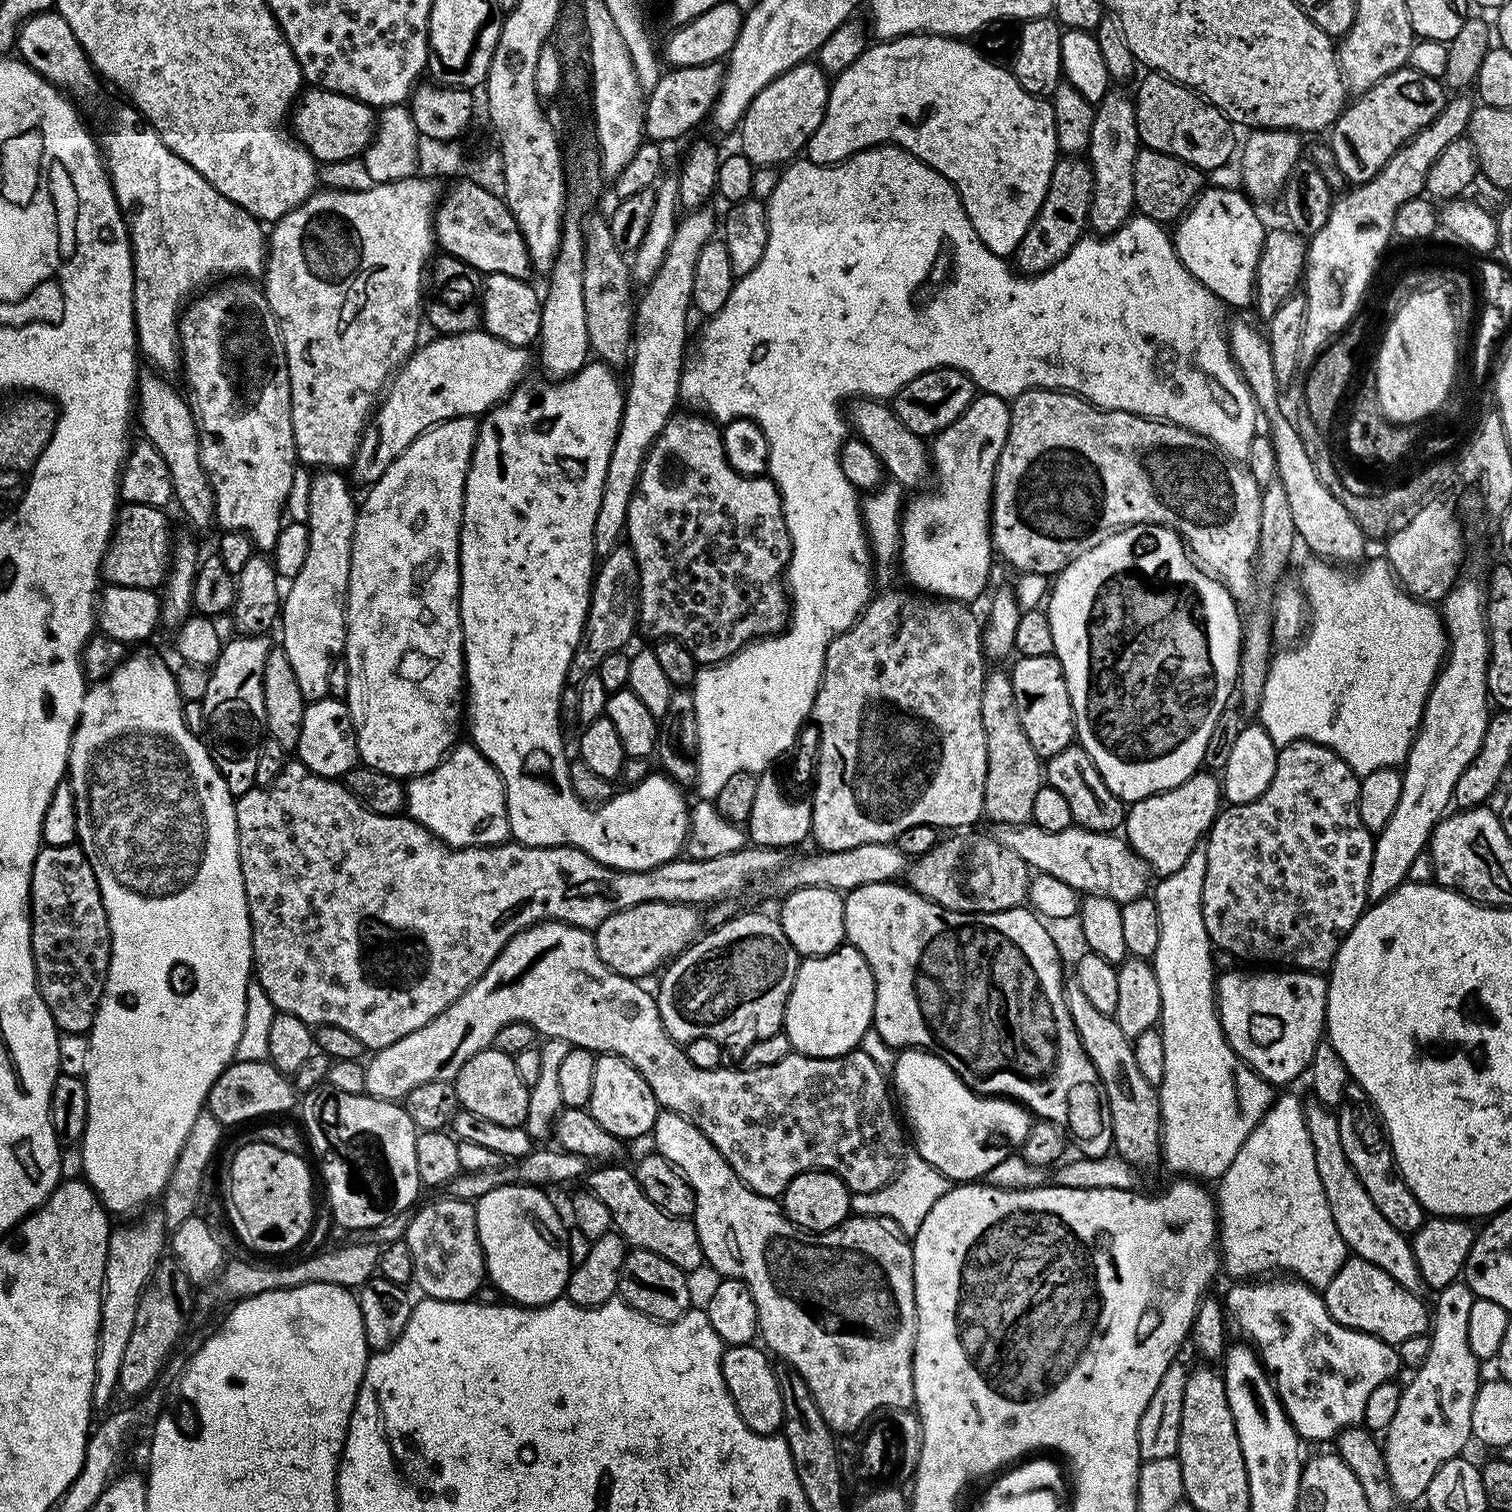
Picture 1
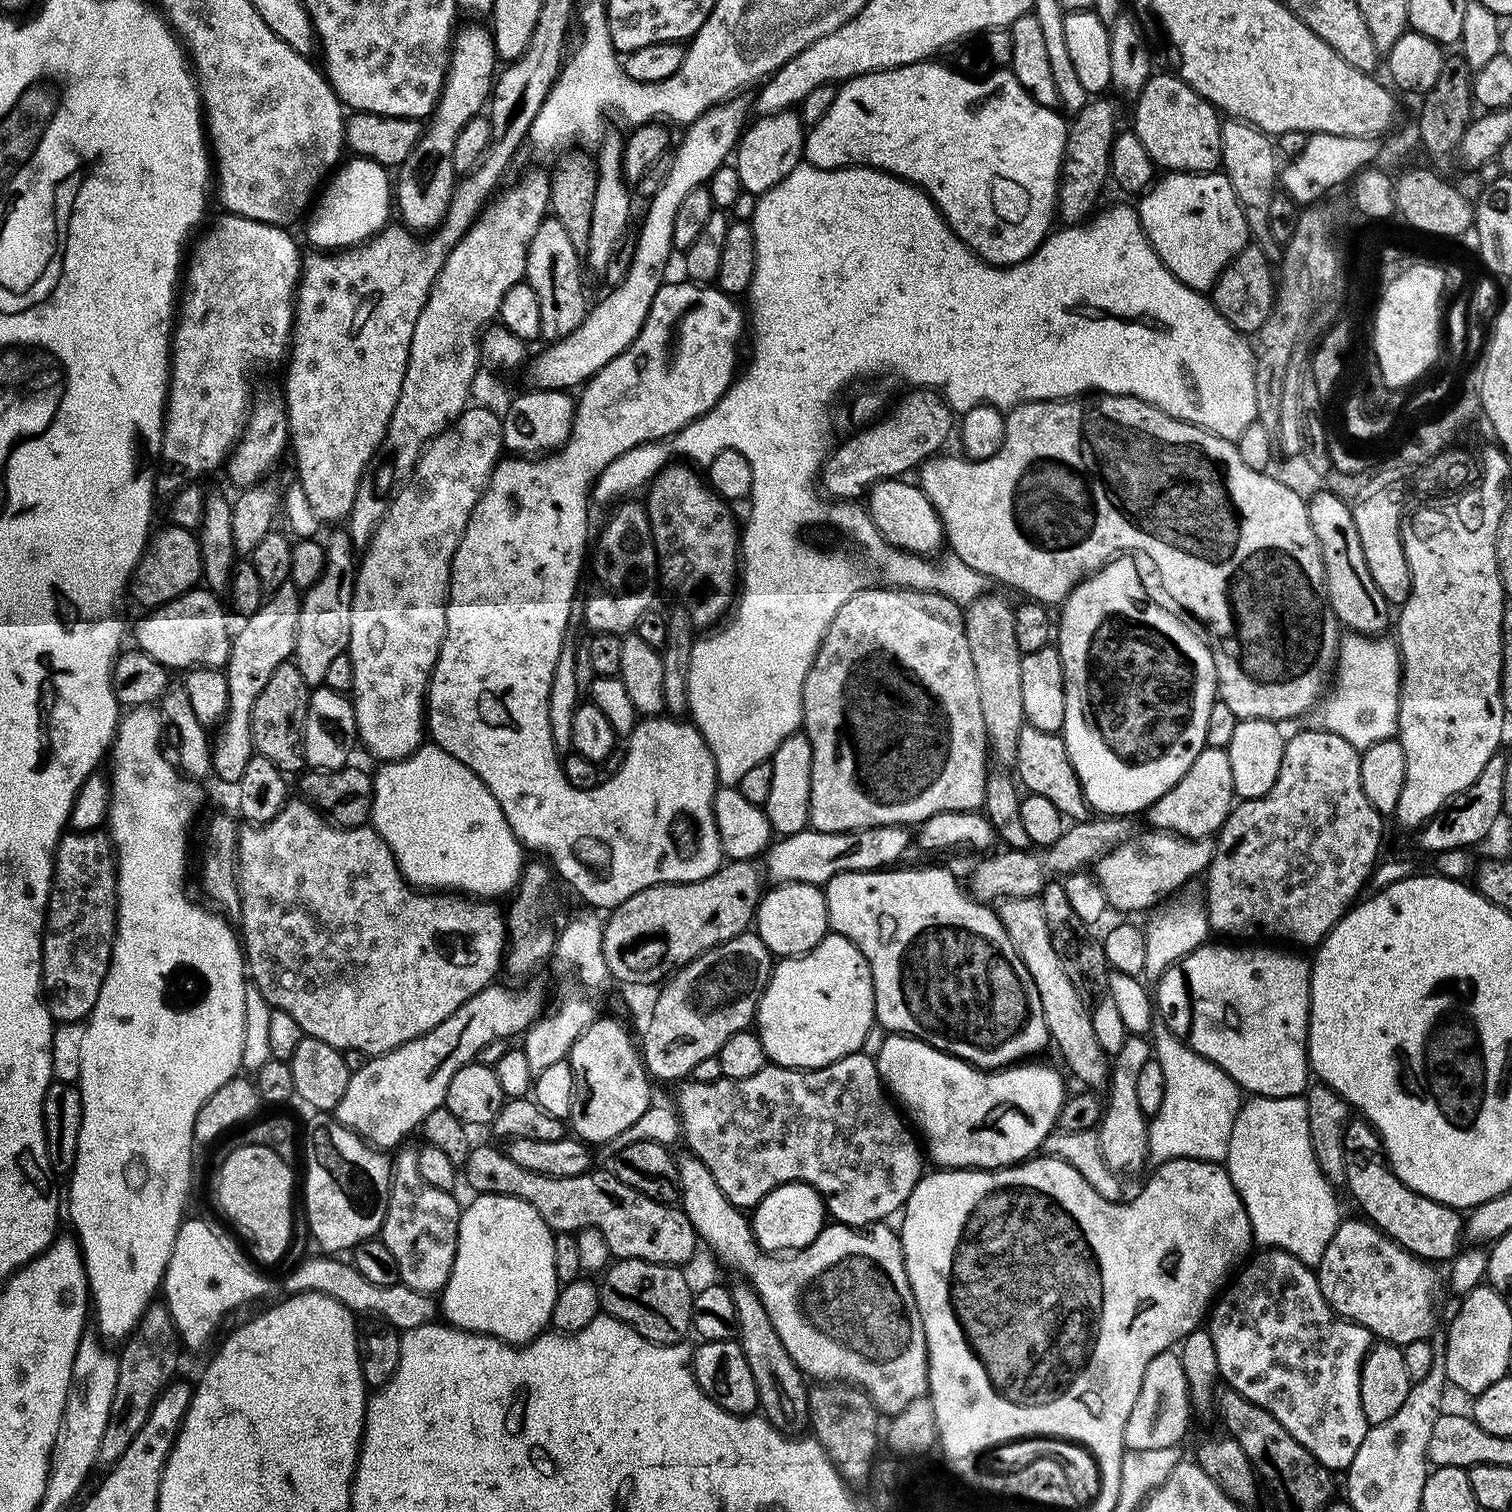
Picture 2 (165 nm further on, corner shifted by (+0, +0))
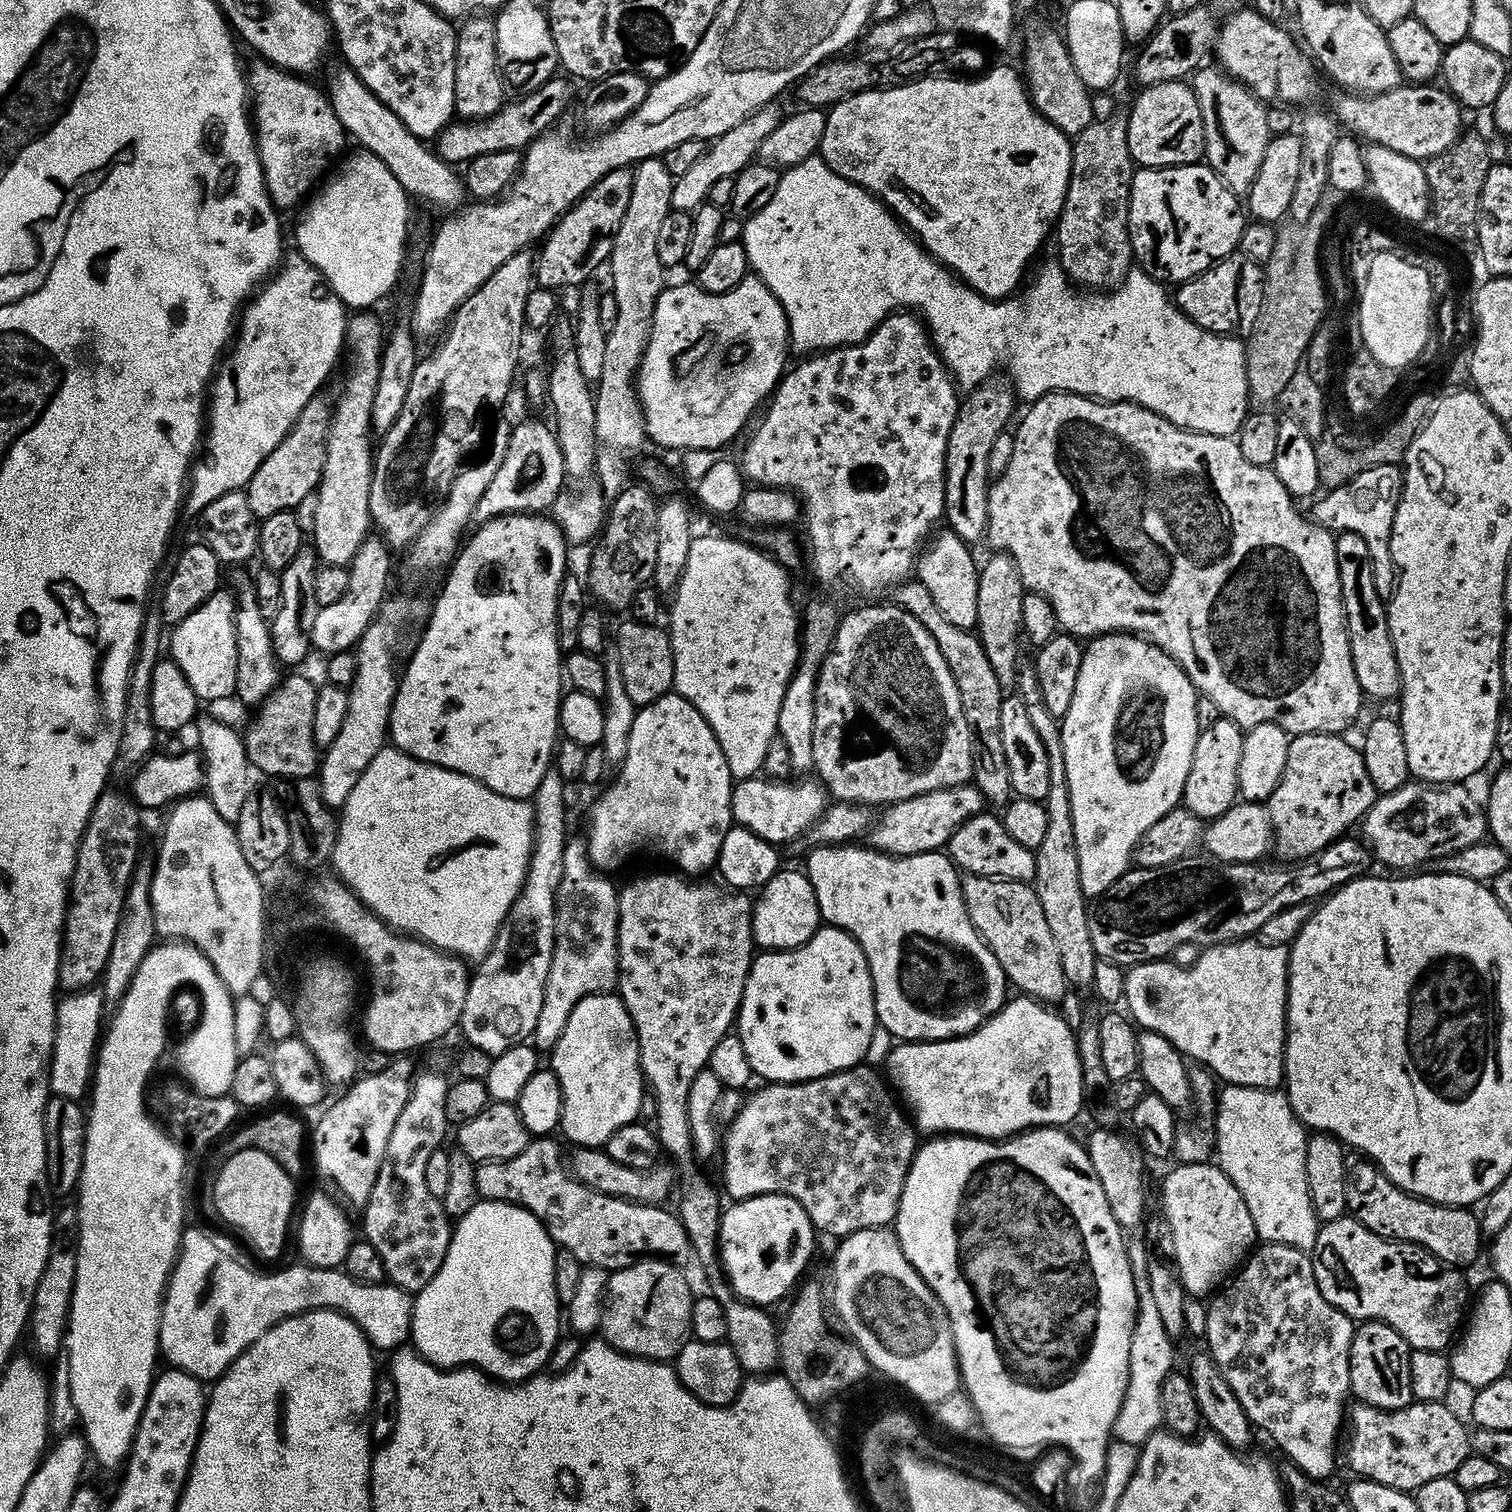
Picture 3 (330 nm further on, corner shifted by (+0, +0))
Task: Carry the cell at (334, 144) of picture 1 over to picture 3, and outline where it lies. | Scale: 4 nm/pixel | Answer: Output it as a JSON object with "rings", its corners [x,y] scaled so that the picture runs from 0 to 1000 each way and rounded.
{"rings":[[[366,52],[362,53],[356,60],[343,65],[337,65],[329,74],[318,79],[302,79],[296,82],[287,91],[287,100],[295,108],[300,110],[309,109],[310,106],[327,99],[346,99],[354,93],[356,90],[366,84],[365,82],[373,74],[376,69],[376,63],[378,58],[375,52]]]}

